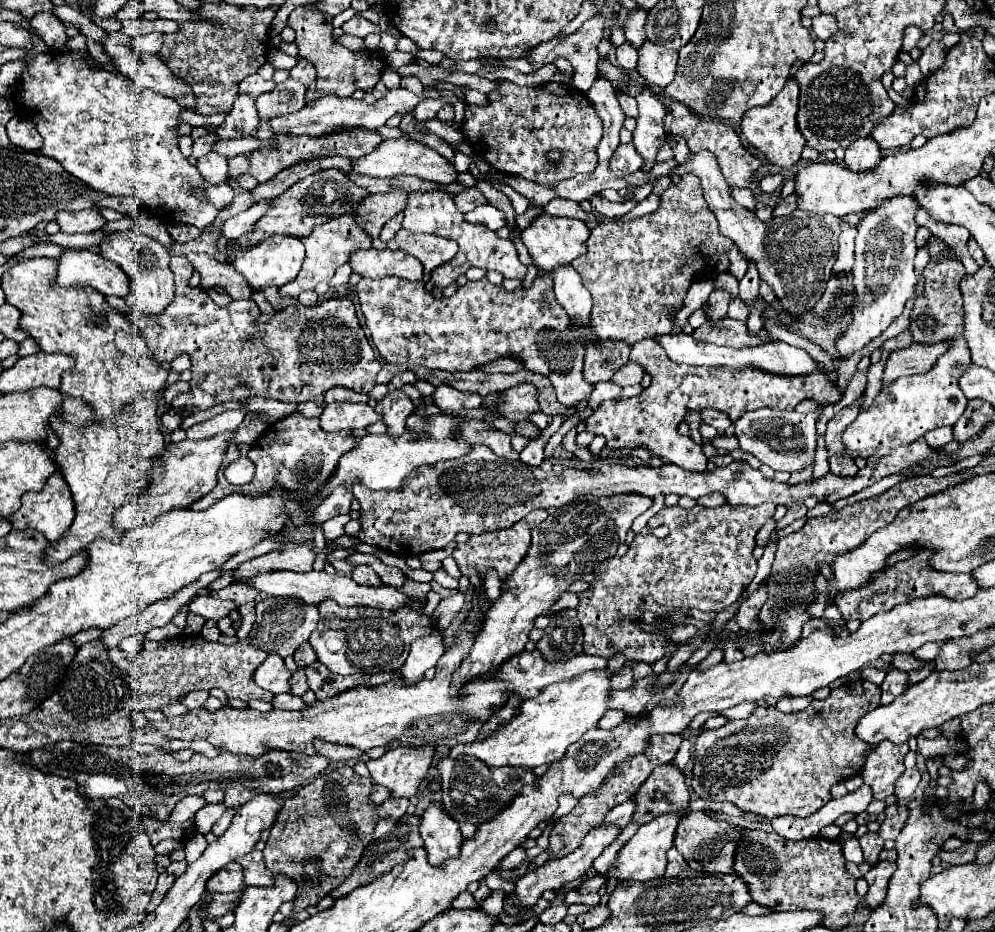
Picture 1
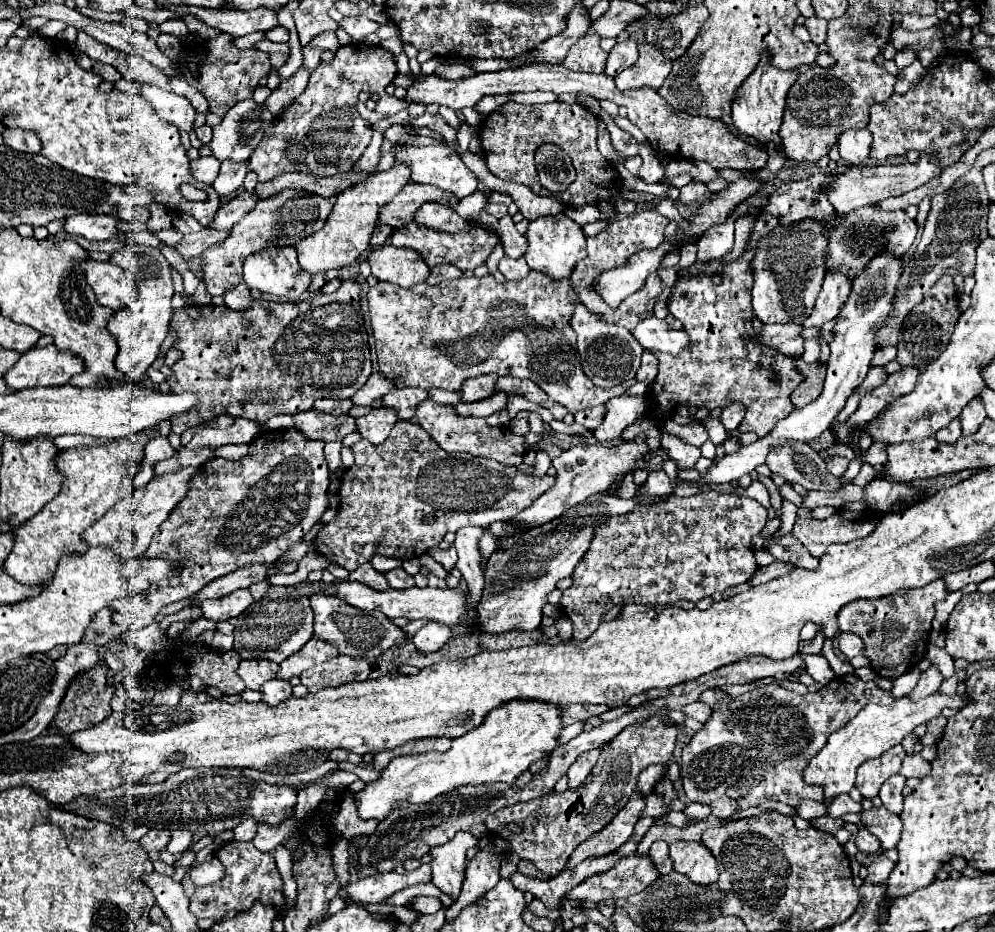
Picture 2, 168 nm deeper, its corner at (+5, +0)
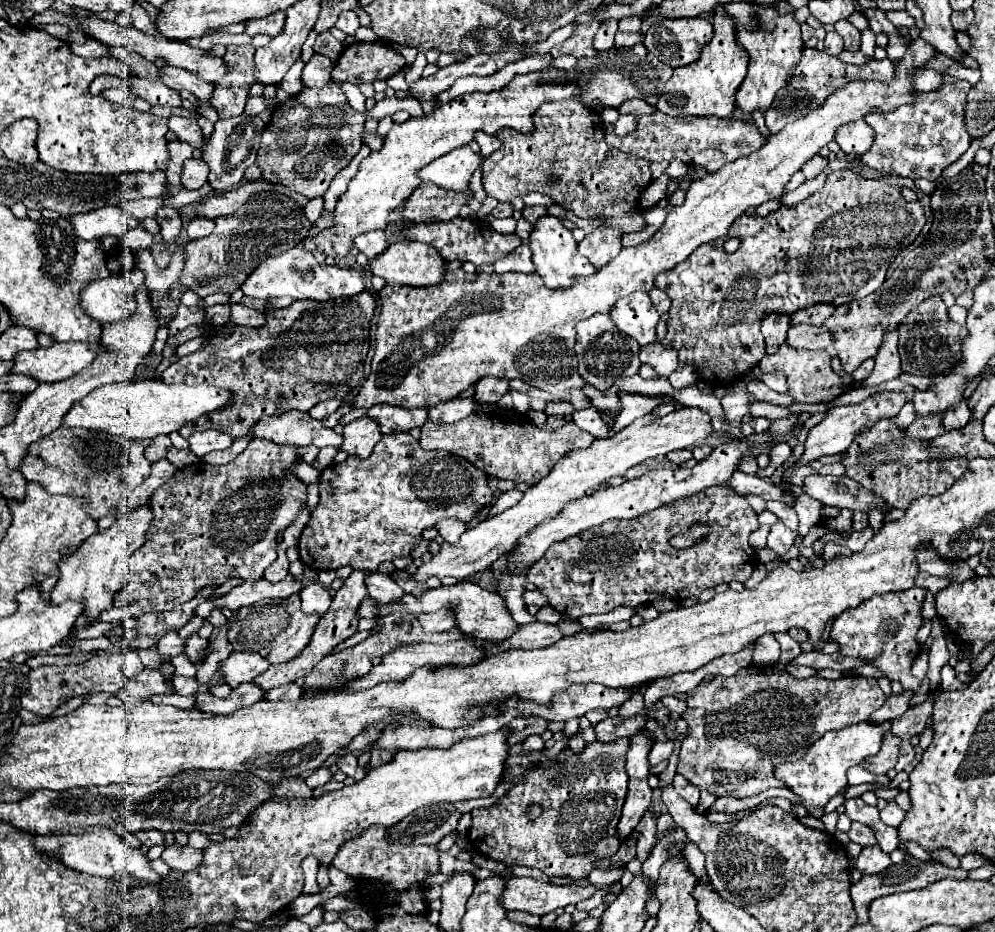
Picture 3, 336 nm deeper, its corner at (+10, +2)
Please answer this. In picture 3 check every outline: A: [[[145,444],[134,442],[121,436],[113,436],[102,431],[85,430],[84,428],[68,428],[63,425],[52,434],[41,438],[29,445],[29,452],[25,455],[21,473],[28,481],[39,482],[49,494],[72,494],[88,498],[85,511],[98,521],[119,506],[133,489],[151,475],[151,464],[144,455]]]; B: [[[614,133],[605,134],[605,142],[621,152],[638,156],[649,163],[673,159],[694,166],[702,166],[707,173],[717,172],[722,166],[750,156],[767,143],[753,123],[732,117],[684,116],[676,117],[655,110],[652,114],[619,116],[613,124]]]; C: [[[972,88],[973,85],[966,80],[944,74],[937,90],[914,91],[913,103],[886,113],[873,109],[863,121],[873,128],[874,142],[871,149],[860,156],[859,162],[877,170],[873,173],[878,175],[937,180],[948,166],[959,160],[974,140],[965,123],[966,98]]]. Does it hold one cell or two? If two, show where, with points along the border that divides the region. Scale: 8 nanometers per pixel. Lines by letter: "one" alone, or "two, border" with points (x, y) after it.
A: one
B: two, border (638, 115), (636, 126), (631, 132), (621, 136), (614, 133)
C: one

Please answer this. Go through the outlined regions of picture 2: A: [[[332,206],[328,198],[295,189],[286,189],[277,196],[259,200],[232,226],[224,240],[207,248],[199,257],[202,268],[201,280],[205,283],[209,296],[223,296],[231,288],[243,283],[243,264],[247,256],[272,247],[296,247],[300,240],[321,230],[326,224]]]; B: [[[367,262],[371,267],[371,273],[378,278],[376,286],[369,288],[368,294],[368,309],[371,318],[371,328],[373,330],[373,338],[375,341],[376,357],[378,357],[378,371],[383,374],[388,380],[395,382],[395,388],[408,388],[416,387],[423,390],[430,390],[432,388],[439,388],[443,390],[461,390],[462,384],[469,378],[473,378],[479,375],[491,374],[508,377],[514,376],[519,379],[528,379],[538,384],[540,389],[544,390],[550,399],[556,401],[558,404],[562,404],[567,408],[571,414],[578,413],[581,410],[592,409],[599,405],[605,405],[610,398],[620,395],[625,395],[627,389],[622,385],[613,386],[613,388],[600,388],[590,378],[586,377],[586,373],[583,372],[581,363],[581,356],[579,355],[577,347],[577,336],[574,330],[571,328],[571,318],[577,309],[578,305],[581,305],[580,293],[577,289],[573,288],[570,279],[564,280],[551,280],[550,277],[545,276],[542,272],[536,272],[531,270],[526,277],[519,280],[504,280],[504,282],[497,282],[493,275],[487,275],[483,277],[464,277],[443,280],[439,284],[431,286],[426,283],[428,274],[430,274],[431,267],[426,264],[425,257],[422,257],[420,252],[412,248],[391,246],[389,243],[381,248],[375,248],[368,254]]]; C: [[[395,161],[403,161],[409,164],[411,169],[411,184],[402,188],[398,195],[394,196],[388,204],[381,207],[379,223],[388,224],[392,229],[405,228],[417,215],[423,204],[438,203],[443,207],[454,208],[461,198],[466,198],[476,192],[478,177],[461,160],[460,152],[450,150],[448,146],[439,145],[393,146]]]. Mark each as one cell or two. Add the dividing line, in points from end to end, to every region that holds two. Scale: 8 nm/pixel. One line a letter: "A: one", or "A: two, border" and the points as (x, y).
A: one
B: two, border (379, 281), (395, 283), (405, 288), (415, 283), (425, 282)
C: two, border (411, 182), (437, 186), (452, 191), (460, 198)

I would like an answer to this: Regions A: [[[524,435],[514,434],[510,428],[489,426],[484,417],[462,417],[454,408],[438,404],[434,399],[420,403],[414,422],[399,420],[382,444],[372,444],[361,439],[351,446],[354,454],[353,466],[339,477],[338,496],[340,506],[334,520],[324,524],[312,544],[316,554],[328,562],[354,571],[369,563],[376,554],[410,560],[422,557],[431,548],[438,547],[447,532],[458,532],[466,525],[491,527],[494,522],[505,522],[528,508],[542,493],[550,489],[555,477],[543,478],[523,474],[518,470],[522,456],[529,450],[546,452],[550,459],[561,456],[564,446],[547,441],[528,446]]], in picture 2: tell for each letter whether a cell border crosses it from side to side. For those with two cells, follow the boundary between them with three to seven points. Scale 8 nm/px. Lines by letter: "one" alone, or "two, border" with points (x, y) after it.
A: two, border (414, 422), (443, 450), (489, 457), (506, 466), (517, 467)

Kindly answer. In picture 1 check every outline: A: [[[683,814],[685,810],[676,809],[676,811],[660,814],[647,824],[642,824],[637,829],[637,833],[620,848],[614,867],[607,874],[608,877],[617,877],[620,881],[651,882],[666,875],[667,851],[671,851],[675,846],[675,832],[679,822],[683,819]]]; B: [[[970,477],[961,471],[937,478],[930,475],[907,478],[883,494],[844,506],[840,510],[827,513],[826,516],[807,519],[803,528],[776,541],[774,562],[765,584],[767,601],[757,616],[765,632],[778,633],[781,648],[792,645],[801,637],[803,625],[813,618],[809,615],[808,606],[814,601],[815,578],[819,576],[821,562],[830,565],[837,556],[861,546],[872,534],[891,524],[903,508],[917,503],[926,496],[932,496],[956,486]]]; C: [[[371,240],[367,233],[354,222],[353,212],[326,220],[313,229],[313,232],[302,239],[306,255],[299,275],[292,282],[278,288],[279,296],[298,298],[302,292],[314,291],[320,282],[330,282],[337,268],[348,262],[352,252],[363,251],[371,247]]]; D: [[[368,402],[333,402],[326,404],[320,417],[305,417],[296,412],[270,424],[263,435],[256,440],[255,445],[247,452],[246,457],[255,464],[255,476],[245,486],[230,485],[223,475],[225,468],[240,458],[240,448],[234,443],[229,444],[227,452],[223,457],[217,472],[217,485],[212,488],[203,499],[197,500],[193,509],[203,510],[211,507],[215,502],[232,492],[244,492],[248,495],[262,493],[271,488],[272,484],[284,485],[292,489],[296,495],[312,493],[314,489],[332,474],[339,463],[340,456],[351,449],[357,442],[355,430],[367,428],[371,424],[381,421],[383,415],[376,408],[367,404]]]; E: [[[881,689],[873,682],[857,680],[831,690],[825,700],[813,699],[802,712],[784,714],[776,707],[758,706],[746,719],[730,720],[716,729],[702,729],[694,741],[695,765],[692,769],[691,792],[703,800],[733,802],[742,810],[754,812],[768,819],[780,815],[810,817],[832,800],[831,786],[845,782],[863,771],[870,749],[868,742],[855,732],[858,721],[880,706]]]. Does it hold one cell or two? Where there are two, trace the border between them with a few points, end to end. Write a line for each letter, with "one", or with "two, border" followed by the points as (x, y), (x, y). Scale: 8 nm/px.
A: one
B: one
C: one
D: two, border (320, 417), (321, 426), (326, 431), (343, 428), (349, 428), (353, 431)
E: one

